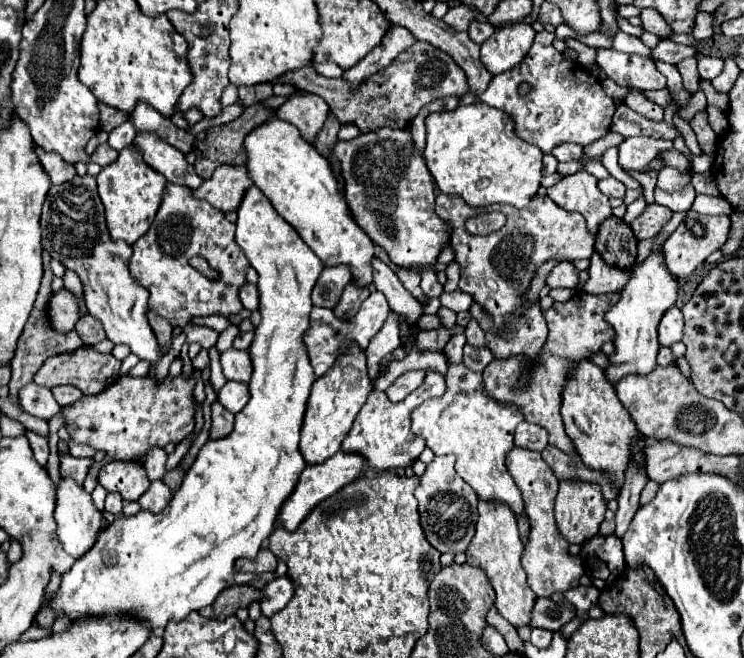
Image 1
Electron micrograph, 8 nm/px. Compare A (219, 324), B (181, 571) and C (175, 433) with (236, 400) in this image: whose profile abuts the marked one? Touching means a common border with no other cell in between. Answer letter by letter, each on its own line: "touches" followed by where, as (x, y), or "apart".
A: apart
B: touches (247, 401)
C: apart

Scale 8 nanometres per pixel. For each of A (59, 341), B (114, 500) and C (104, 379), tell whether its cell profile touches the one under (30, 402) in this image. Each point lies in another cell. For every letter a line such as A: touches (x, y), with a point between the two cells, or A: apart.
A: touches (21, 389)
B: apart
C: touches (41, 386)

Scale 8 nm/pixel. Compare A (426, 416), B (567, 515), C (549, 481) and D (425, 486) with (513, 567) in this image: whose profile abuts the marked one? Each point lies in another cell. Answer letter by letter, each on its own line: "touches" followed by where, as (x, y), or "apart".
A: touches (499, 502)
B: apart
C: touches (526, 574)
D: touches (475, 525)

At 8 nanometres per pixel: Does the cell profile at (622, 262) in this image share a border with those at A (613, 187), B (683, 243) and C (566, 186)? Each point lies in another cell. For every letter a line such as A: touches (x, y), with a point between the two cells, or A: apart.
A: apart
B: apart
C: touches (600, 224)

